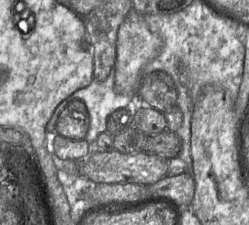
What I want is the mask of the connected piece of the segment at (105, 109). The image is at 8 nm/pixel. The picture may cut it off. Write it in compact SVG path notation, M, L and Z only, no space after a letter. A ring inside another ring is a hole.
M113 67L104 81L98 82L93 80L89 86L77 90L64 99L55 108L47 122L46 132L55 131L56 122L61 112L70 102L79 100L85 104L90 118L90 125L85 140L94 145L98 135L106 132L106 123L110 114L119 109L132 108L135 103L138 103L133 96L117 93L114 88L114 81L115 71Z

